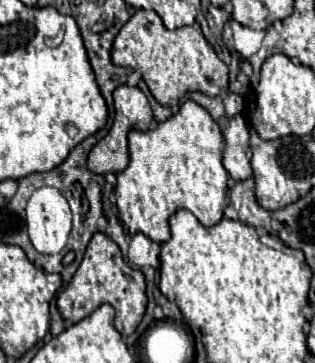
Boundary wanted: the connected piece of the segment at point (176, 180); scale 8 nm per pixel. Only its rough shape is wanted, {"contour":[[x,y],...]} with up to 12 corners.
{"contour":[[187,99],[151,131],[129,131],[117,209],[131,235],[169,239],[189,209],[223,219],[219,125]]}

